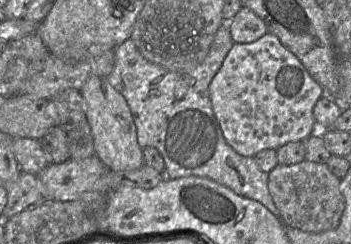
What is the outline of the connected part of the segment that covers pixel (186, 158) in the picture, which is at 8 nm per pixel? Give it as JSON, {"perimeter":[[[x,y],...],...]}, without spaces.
{"perimeter":[[[224,20],[211,44],[205,60],[194,70],[167,70],[143,57],[133,40],[129,38],[115,49],[115,64],[107,77],[110,85],[126,100],[132,114],[137,134],[137,142],[143,149],[154,147],[161,154],[165,163],[165,178],[178,179],[198,176],[211,179],[236,194],[260,202],[272,214],[279,217],[268,190],[268,173],[261,170],[254,157],[238,154],[225,140],[220,125],[214,114],[209,86],[220,69],[225,57],[234,45],[230,34],[230,20]]]}

